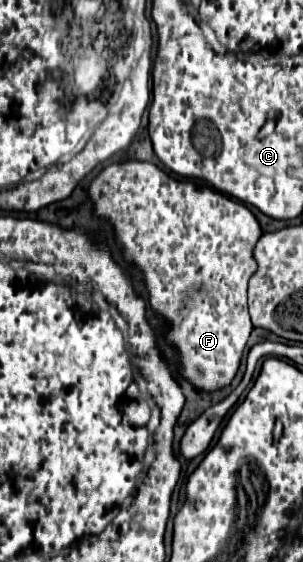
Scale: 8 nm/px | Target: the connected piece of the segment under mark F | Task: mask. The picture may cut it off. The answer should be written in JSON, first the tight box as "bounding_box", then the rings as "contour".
{"bounding_box":[88,160,262,392],"contour":[[[140,160],[106,166],[90,182],[88,194],[94,202],[96,218],[110,220],[122,258],[144,274],[150,308],[156,316],[166,320],[168,332],[164,338],[178,350],[180,376],[200,392],[226,388],[238,372],[244,346],[252,332],[246,288],[250,276],[258,268],[252,252],[262,236],[262,228],[256,216],[242,202],[236,202],[210,186],[176,180],[156,164]]]}

